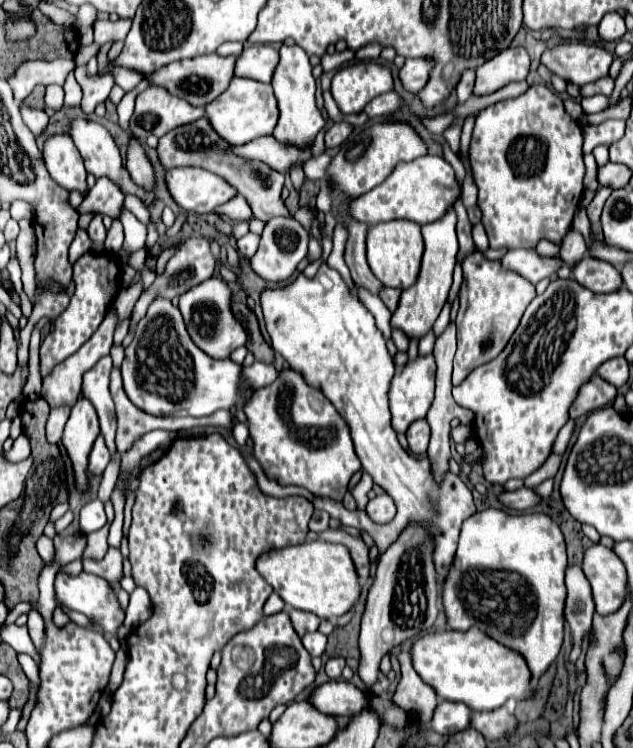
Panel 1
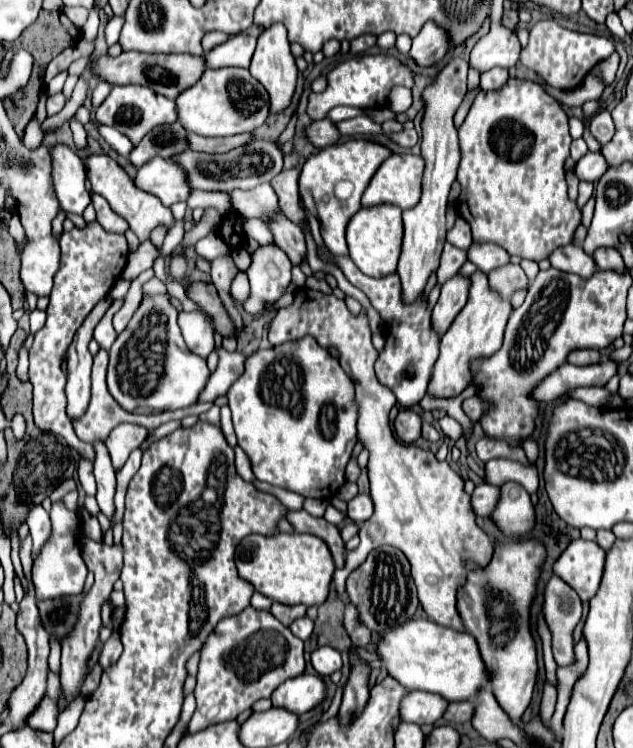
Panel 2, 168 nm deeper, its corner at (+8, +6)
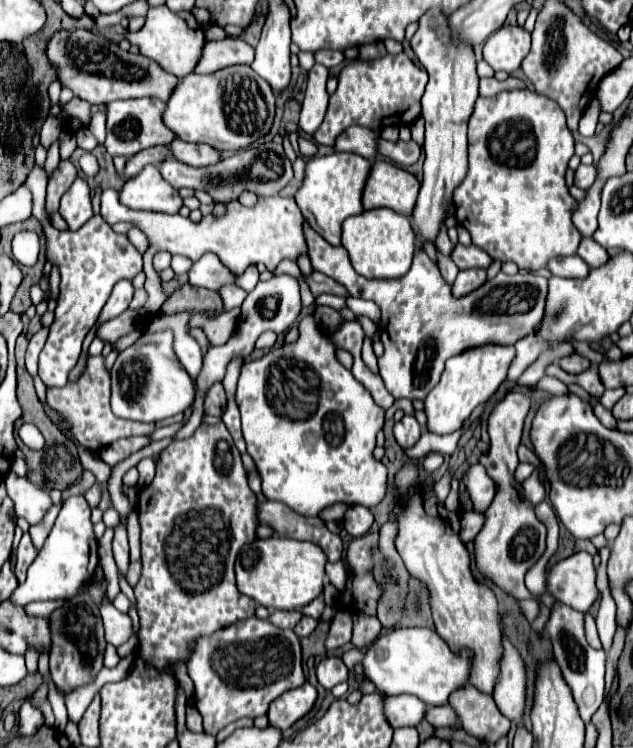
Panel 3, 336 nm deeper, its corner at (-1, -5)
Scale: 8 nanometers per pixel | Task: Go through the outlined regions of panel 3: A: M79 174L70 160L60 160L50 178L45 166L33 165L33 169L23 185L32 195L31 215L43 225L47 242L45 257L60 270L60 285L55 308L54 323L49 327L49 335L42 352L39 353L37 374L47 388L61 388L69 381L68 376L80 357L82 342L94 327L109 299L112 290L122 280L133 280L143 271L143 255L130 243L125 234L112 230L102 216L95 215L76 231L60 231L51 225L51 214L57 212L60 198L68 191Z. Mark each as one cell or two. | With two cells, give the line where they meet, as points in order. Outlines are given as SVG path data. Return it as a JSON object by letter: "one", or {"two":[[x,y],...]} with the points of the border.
{"A":{"two":[[49,178],[46,181],[46,194],[44,198],[44,210],[49,219]]}}

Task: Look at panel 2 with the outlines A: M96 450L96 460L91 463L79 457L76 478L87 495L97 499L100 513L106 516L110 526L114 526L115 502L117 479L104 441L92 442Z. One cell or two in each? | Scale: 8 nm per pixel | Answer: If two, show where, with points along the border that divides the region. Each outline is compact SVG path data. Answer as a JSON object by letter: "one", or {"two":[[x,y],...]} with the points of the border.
{"A":{"two":[[94,463],[93,475],[96,483],[94,497]]}}

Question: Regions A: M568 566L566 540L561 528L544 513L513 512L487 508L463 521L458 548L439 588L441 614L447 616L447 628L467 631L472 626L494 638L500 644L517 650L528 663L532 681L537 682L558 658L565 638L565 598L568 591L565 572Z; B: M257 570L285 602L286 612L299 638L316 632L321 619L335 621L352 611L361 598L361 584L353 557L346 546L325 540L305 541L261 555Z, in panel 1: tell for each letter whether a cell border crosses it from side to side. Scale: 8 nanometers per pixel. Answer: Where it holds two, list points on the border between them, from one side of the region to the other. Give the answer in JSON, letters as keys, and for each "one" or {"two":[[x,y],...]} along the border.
{"A":"one","B":{"two":[[286,607],[310,611],[320,619]]}}

